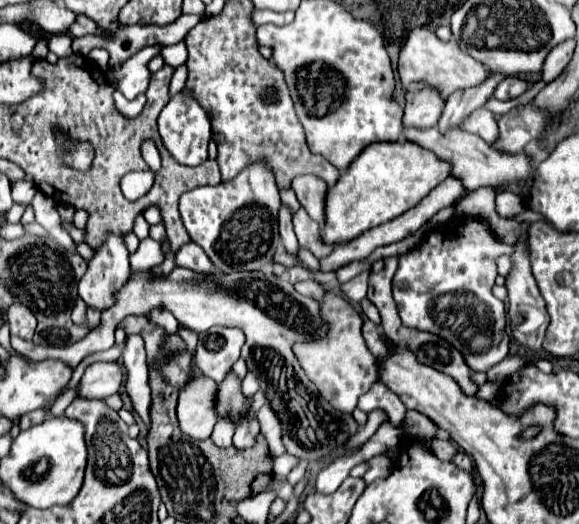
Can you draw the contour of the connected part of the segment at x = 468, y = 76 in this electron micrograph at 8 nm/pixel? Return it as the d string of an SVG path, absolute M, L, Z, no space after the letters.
M415 28L401 52L399 52L399 62L397 62L397 72L401 76L401 84L405 90L411 88L423 88L423 86L437 86L441 88L443 96L449 96L455 90L477 86L487 78L487 68L481 62L475 62L469 54L463 54L459 46L455 46L455 40L441 42L431 30L427 28Z

